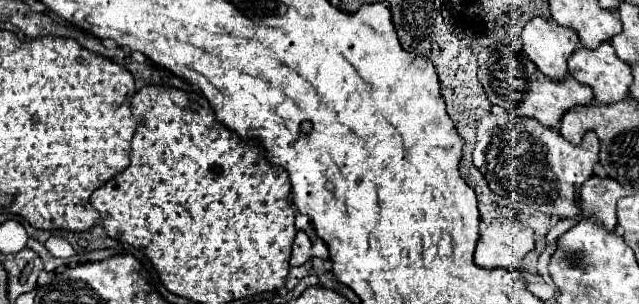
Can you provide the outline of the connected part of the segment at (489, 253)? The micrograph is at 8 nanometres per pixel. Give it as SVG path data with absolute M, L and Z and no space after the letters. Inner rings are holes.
M495 219L481 229L475 263L483 269L505 267L517 271L523 257L533 251L533 231L515 219Z

